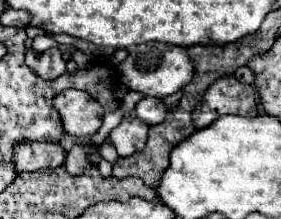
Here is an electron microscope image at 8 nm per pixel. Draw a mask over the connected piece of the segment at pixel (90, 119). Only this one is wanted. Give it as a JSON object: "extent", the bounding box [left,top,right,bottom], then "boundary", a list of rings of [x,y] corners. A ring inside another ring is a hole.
{"extent":[54,89,104,139],"boundary":[[[66,89],[58,93],[54,97],[54,109],[62,119],[64,131],[74,137],[90,139],[102,125],[104,107],[86,91]]]}

